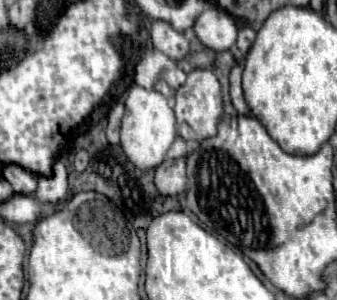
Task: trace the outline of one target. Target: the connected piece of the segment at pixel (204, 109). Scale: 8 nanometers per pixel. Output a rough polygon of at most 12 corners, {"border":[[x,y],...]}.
{"border":[[192,70],[176,90],[178,136],[212,138],[222,118],[220,82]]}

